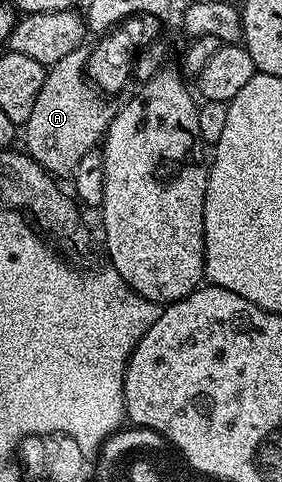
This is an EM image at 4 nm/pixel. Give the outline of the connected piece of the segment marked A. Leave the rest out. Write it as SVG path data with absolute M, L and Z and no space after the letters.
M87 46L79 47L56 63L44 75L43 87L35 98L30 117L24 124L24 145L27 154L56 177L69 176L76 170L78 161L95 147L107 134L116 112L115 105L106 101L89 81L85 72L90 55Z

